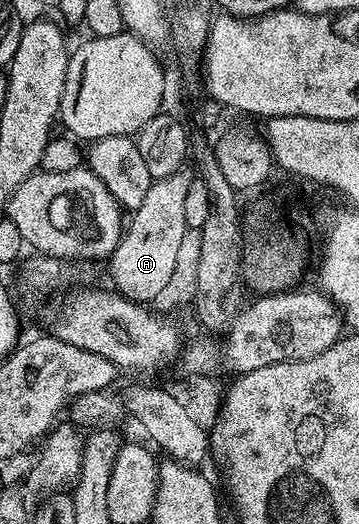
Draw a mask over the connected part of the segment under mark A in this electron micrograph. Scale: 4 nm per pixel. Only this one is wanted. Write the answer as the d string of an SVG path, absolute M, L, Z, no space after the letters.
M183 167L167 177L159 177L148 187L148 195L140 202L140 207L129 214L122 238L118 241L113 253L108 258L110 264L110 281L117 292L130 301L139 303L154 303L158 296L165 294L169 288L172 273L177 270L177 260L184 252L182 245L188 236L186 220L184 219L184 202L188 187L196 180L193 172Z

